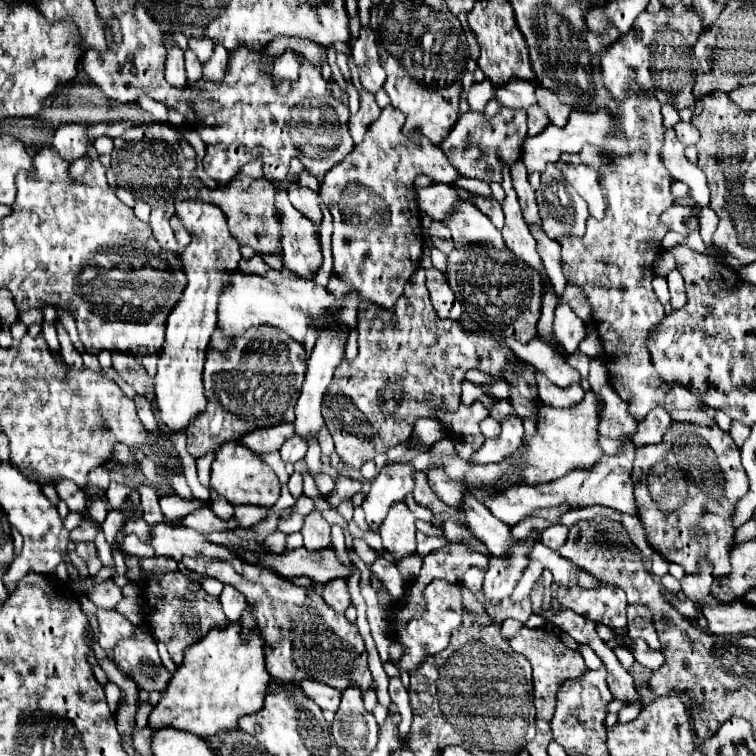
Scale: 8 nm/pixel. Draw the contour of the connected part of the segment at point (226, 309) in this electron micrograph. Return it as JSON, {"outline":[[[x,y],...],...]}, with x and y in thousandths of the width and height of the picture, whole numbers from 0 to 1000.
{"outline":[[[315,356],[310,358],[310,366],[299,374],[299,382],[294,385],[294,393],[288,398],[288,433],[296,438],[302,448],[320,446],[328,433],[339,430],[357,430],[368,433],[376,440],[381,440],[389,451],[399,454],[405,435],[407,435],[407,417],[421,425],[421,417],[442,398],[442,393],[426,382],[418,380],[413,372],[384,366],[373,372],[357,372],[352,366],[336,364],[323,369],[323,361]]]}

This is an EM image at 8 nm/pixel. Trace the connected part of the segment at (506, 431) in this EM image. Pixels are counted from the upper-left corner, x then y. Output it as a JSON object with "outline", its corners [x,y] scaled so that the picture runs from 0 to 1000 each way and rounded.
{"outline":[[[672,549],[661,557],[661,562],[664,562],[664,570],[661,570],[659,581],[640,583],[640,589],[624,604],[627,612],[638,612],[638,615],[661,612],[688,594],[690,578],[693,578],[690,554],[683,549]]]}

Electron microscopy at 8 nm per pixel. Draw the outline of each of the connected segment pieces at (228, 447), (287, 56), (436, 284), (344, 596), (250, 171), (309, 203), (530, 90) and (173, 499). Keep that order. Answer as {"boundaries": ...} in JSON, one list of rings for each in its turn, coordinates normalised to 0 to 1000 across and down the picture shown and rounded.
{"boundaries":[[[[304,583],[291,591],[280,612],[280,644],[299,657],[307,668],[341,668],[341,671],[360,671],[370,657],[370,636],[365,626],[328,591]]],[[[376,67],[370,75],[365,75],[362,83],[362,104],[392,104],[397,91],[397,78],[394,70],[389,67]]],[[[566,358],[566,385],[571,403],[577,409],[577,417],[582,422],[608,422],[611,403],[598,390],[595,380],[587,372],[587,364],[582,358]]],[[[442,766],[437,771],[431,771],[426,792],[431,795],[431,800],[437,800],[442,808],[455,811],[458,803],[463,800],[463,784],[460,784],[460,771],[455,766]]],[[[336,210],[336,213],[331,213],[331,216],[325,216],[325,218],[320,221],[320,226],[316,226],[315,230],[320,233],[328,233],[335,237],[349,235],[349,226],[347,226],[347,213],[341,213],[341,210]]],[[[384,234],[380,255],[386,271],[392,274],[399,284],[405,284],[407,290],[411,290],[417,295],[426,292],[427,284],[421,270],[421,263],[418,263],[418,269],[415,269],[415,253],[410,253],[410,250],[405,250],[405,247],[397,247],[397,245],[394,245],[394,237],[392,237],[392,234]]],[[[677,107],[656,120],[656,134],[664,142],[701,142],[709,136],[706,120],[709,110],[696,110],[696,107]]],[[[220,655],[220,657],[212,657],[212,671],[214,671],[214,679],[220,687],[238,687],[238,684],[246,684],[249,679],[257,676],[257,671],[246,663],[238,663],[235,655]]]]}

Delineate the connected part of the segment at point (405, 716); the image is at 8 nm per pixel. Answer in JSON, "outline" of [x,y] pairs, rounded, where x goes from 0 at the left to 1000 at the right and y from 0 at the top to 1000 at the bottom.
{"outline":[[[519,896],[516,898],[513,915],[519,930],[526,935],[526,943],[532,946],[532,954],[529,954],[529,975],[537,975],[540,967],[542,967],[542,956],[545,956],[545,935],[542,935],[540,914],[537,914],[534,903],[529,901],[529,896]]]}

